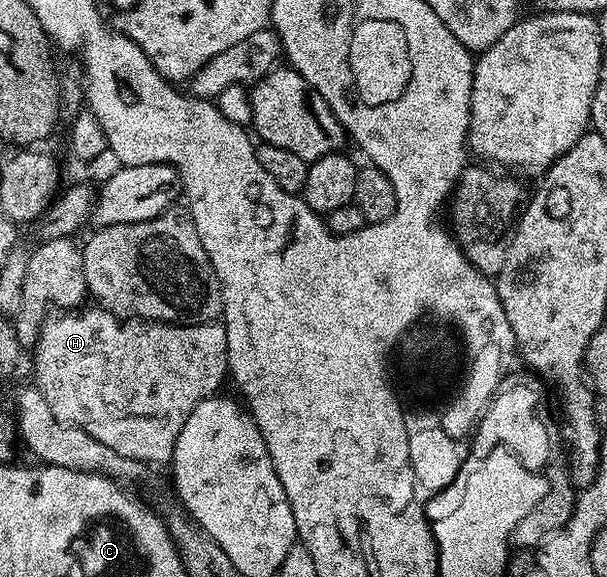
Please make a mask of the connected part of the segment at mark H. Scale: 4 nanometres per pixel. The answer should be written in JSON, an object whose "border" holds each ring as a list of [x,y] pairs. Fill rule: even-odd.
{"border":[[[92,307],[50,315],[41,325],[31,352],[33,376],[37,379],[34,380],[35,386],[43,398],[47,398],[51,414],[55,414],[61,424],[82,428],[95,438],[95,442],[111,446],[111,450],[115,450],[115,454],[123,454],[123,458],[142,460],[147,466],[168,465],[173,459],[175,442],[184,422],[195,406],[222,391],[221,383],[229,376],[224,323],[159,324],[136,318],[122,323],[106,308]]]}

